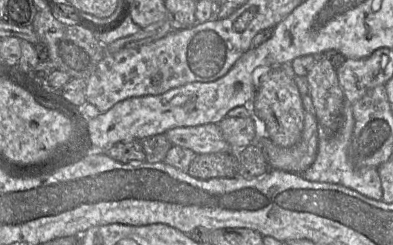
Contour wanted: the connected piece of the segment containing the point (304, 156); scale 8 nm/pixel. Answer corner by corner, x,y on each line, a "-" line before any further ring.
290,64
282,67
293,78
302,98
305,116
301,139
287,148
277,146
267,137
255,137
252,144
261,150
269,169
302,174
314,163
317,156
318,121
306,77
295,75

